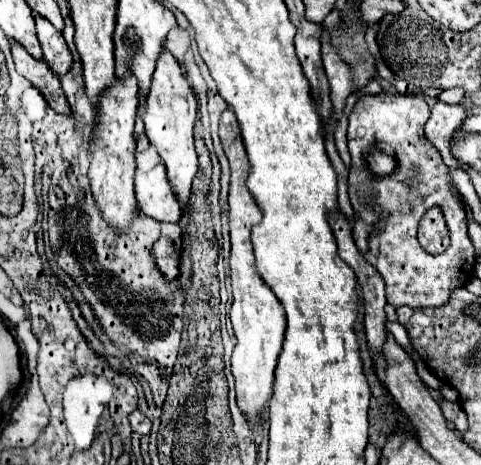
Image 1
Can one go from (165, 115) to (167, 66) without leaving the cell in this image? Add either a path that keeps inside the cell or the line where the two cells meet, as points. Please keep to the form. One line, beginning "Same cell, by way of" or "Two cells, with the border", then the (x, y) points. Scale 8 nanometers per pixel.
Same cell, by way of (167, 91)

